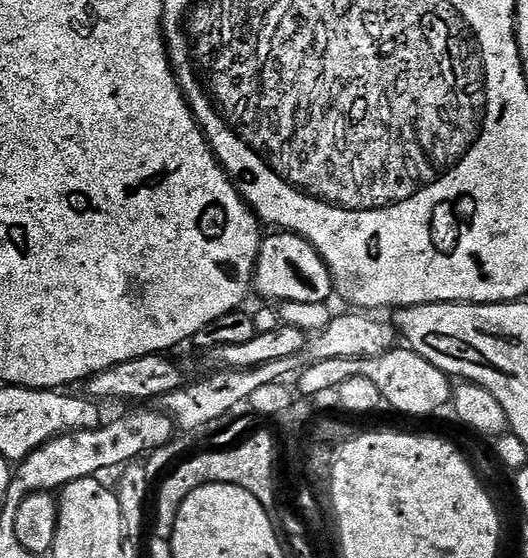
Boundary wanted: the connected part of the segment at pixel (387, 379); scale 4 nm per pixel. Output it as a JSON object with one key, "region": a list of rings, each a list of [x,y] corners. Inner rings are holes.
{"region":[[[396,348],[376,358],[350,359],[348,370],[349,374],[343,376],[344,382],[360,378],[373,383],[383,393],[383,402],[403,414],[435,414],[442,406],[450,407],[453,402],[452,379],[410,348]]]}

